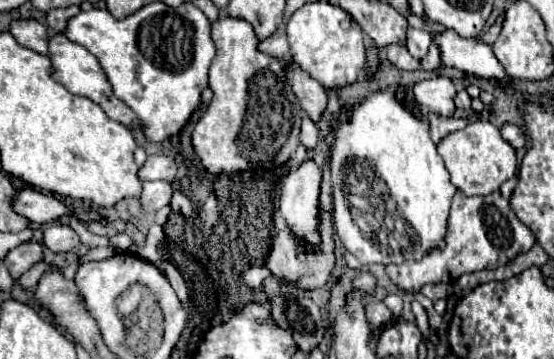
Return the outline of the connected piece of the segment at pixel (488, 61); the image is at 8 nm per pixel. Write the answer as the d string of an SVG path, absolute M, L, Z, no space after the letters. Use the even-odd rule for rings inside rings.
M446 30L444 34L436 34L434 40L440 44L444 66L458 68L468 74L476 74L480 78L498 78L504 86L504 90L512 92L512 88L506 86L508 74L496 60L492 46L478 44L472 38L460 38L456 32Z

